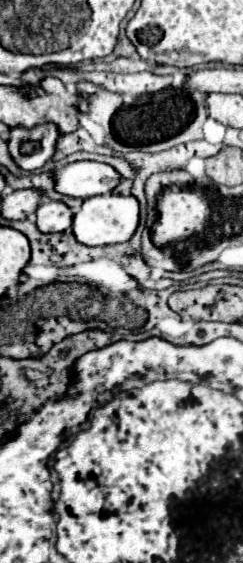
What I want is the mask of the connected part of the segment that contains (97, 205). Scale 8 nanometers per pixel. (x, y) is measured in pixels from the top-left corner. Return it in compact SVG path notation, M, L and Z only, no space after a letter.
M98 195L98 197L90 197L84 199L80 211L74 215L72 219L72 231L78 243L94 247L94 245L110 245L110 243L124 243L130 241L130 237L134 235L136 227L138 227L138 201L136 197L128 195L128 197L120 197L120 195Z

